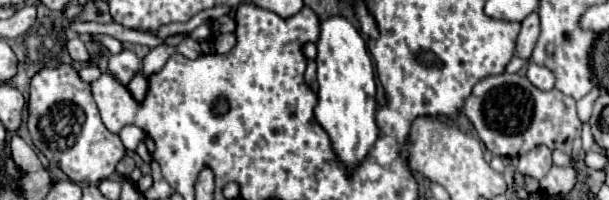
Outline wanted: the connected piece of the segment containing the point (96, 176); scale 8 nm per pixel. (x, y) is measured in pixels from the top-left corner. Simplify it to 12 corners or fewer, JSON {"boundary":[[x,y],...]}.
{"boundary":[[72,64],[30,82],[34,146],[76,184],[126,148]]}

